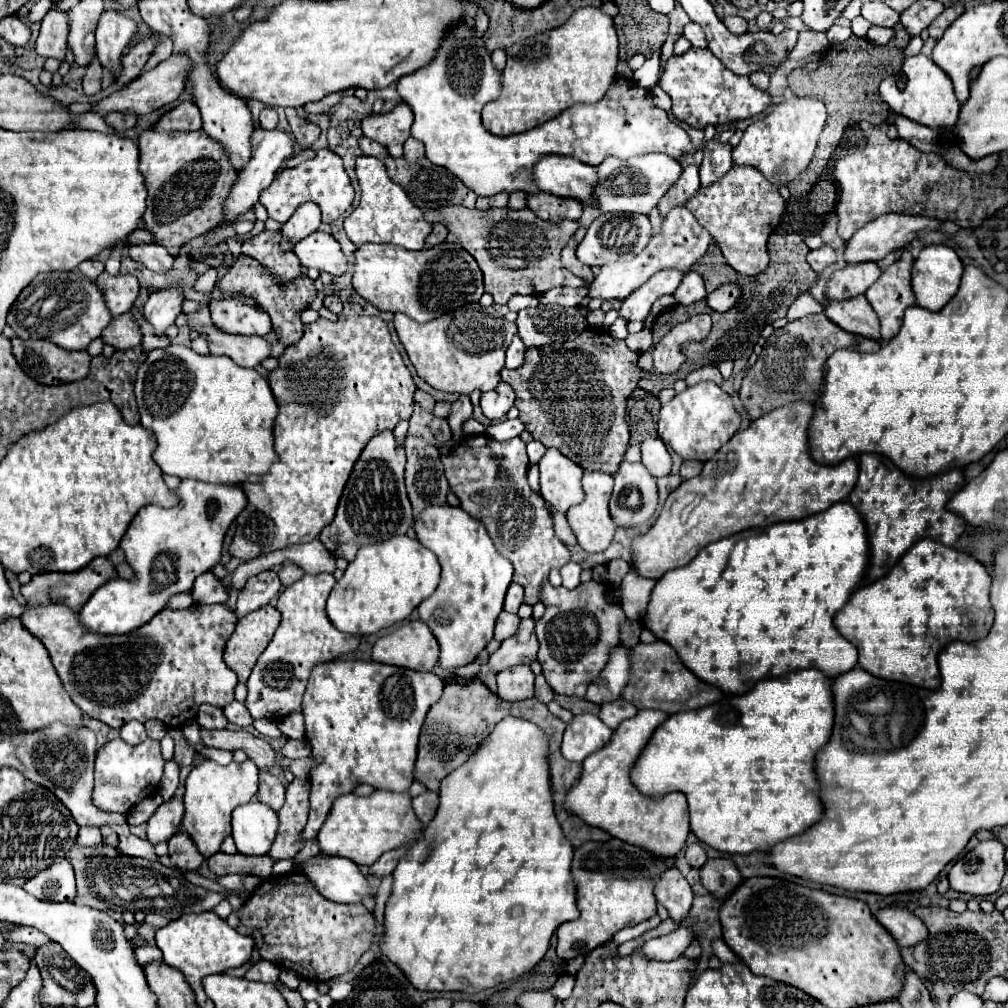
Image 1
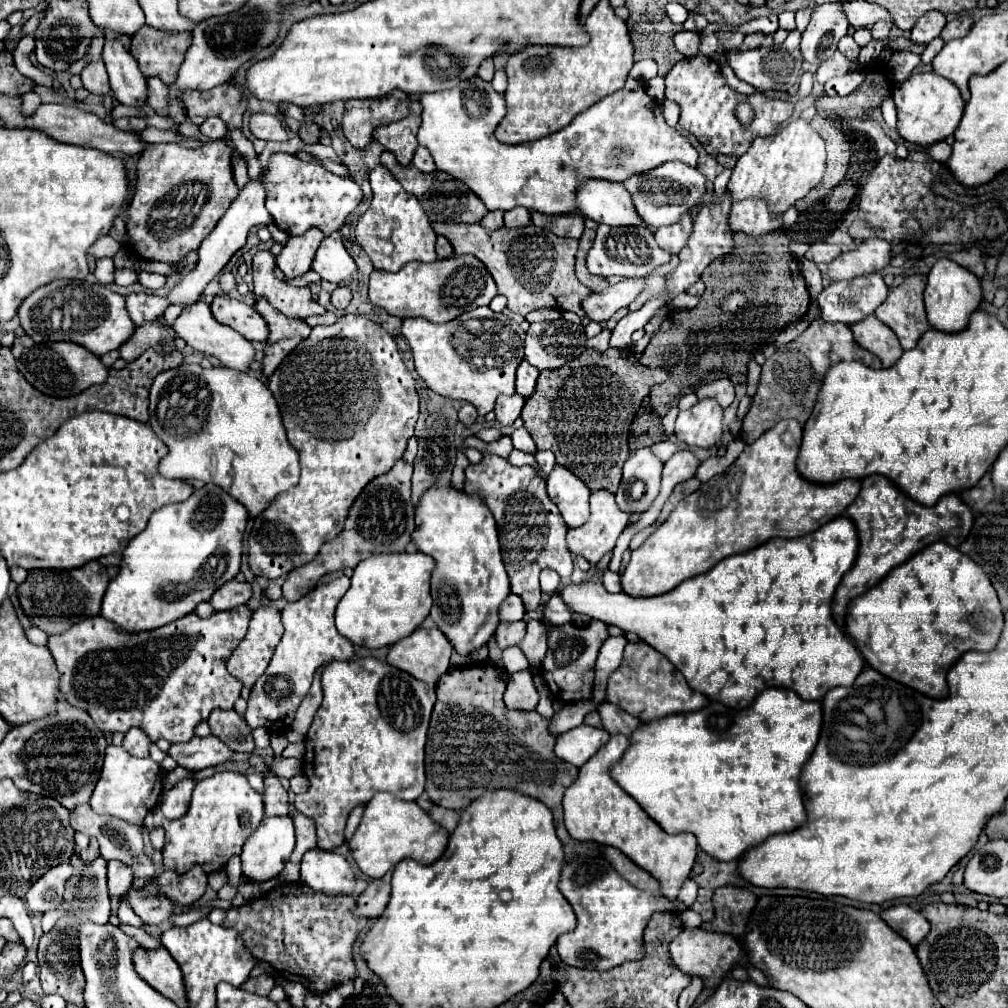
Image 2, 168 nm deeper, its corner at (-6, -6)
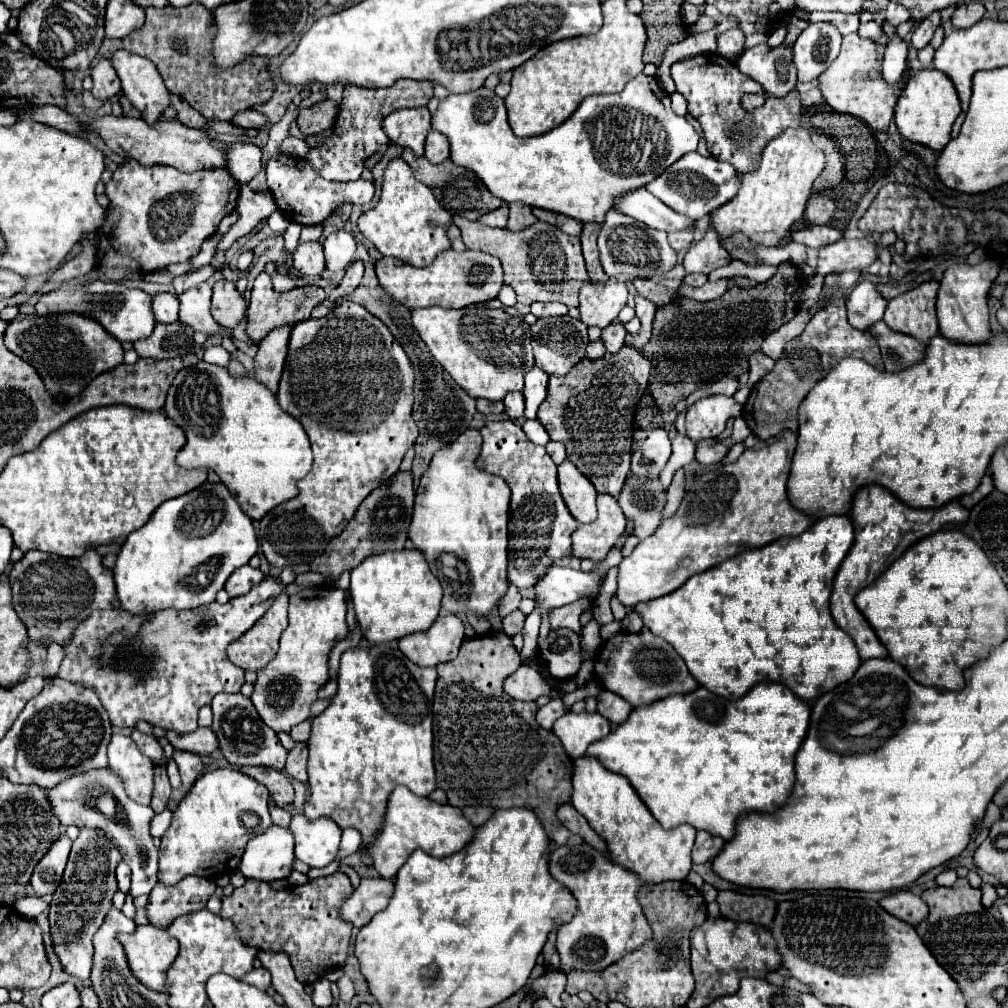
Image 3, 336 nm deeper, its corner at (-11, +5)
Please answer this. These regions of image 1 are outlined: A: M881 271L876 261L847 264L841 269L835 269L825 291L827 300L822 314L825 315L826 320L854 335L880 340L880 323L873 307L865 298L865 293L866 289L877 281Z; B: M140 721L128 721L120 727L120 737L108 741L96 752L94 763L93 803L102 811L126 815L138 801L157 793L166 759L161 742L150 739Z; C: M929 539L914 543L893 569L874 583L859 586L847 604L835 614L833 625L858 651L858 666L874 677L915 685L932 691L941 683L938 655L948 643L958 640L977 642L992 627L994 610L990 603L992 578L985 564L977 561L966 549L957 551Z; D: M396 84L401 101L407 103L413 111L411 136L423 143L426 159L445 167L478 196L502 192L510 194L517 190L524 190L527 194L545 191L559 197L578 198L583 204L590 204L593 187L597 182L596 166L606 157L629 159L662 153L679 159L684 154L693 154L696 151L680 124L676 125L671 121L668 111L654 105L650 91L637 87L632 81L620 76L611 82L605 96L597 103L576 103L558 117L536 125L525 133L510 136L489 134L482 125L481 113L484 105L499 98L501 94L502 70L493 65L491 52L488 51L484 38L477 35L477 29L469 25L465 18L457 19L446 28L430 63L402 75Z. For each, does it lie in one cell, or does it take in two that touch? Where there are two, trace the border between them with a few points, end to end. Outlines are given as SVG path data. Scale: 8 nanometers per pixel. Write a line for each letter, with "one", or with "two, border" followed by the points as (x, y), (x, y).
A: two, border (864, 294), (856, 294), (840, 300), (827, 299)
B: two, border (119, 738), (122, 738), (129, 744), (137, 744), (147, 738)
C: one
D: two, border (595, 166), (565, 154), (543, 154), (531, 168), (533, 182), (540, 190)

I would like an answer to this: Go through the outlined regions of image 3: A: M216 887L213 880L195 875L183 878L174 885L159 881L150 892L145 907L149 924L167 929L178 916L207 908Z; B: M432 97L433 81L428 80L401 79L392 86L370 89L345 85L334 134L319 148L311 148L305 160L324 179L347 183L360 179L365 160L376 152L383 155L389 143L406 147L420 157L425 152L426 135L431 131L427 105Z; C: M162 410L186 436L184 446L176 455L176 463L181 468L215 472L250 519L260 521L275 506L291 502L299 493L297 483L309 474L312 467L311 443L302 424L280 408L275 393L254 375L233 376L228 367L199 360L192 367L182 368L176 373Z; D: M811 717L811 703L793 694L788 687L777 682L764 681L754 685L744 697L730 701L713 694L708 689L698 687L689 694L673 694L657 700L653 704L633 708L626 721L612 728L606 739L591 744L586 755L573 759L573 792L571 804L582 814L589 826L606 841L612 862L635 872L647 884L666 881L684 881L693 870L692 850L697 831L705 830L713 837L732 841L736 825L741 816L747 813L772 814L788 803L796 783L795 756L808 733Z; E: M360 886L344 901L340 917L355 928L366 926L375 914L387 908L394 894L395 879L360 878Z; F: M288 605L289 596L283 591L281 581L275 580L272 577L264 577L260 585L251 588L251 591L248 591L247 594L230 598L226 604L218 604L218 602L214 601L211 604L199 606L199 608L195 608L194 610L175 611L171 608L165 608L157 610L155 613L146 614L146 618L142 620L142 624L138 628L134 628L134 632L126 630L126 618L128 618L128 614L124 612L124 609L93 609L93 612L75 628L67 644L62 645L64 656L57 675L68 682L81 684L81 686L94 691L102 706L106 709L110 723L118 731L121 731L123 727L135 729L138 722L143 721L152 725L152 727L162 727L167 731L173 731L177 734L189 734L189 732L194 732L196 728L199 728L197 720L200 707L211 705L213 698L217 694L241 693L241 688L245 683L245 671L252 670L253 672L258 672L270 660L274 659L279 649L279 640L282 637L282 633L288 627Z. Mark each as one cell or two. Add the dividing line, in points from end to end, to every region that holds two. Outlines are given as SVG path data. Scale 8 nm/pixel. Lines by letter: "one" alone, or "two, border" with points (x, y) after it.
A: one
B: two, border (426, 107), (405, 107), (392, 111), (381, 122), (381, 128), (390, 142)
C: one
D: two, border (585, 756), (592, 755), (605, 768), (623, 775), (664, 828), (685, 822), (697, 830)
E: one
F: two, border (283, 591), (273, 600), (261, 616), (226, 649), (227, 657), (245, 670)

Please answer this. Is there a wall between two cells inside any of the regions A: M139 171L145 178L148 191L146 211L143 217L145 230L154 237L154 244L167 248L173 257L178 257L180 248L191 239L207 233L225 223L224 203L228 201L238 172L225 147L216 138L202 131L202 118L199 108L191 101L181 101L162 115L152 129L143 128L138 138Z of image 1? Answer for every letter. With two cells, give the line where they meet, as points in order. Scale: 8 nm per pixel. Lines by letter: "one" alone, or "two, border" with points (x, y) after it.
A: two, border (201, 128), (168, 131), (151, 129)

